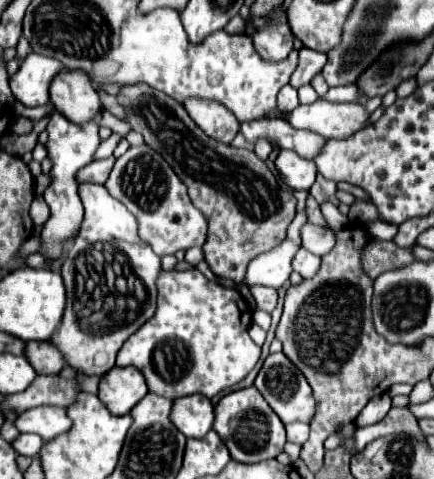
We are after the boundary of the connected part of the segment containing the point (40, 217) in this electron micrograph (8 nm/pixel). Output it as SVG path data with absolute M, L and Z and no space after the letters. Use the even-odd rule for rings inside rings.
M37 195L30 206L31 219L33 219L33 223L35 225L43 225L47 219L49 219L49 207L47 207L47 203L45 203L45 199L41 197L41 195Z

